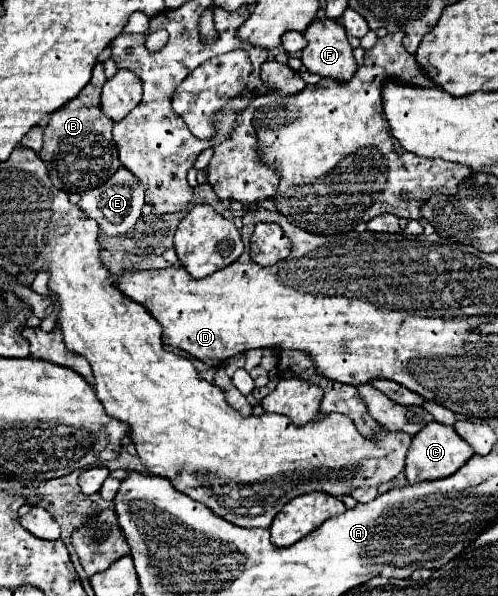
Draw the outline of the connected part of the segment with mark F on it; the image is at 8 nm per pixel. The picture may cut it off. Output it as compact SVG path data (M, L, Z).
M316 20L304 32L308 46L302 50L302 64L308 72L334 78L340 82L348 82L358 70L352 46L348 44L348 36L344 26L336 20Z

